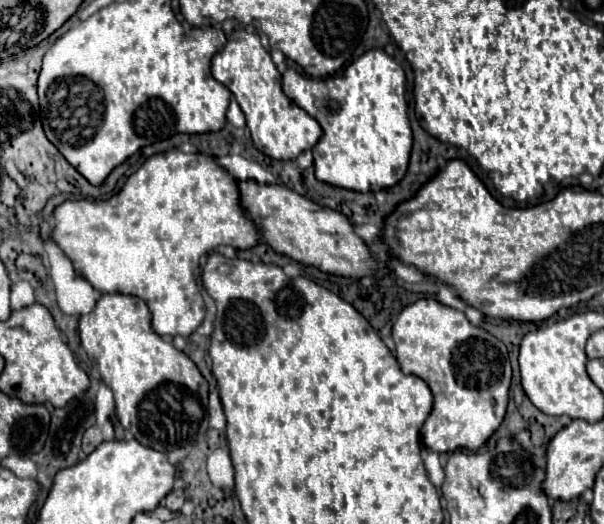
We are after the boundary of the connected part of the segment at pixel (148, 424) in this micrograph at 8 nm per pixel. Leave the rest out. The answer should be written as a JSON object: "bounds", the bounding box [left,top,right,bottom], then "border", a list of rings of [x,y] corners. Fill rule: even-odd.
{"bounds":[78,294,208,452],"border":[[[102,294],[100,300],[96,302],[94,310],[92,310],[90,314],[80,316],[80,326],[78,326],[78,330],[80,330],[82,348],[86,350],[88,358],[90,358],[90,360],[94,362],[94,366],[98,368],[98,372],[100,372],[100,376],[102,376],[102,382],[108,384],[108,386],[112,388],[112,392],[114,392],[114,398],[116,398],[116,416],[118,416],[118,420],[120,420],[120,424],[122,424],[126,430],[130,430],[132,436],[134,436],[140,444],[150,446],[150,448],[154,448],[154,450],[158,450],[158,452],[172,452],[172,450],[176,450],[176,448],[182,448],[182,446],[188,446],[188,444],[196,442],[200,436],[206,434],[206,430],[208,430],[208,412],[206,412],[206,410],[208,410],[208,382],[206,382],[204,376],[200,374],[198,366],[196,366],[184,352],[176,350],[174,344],[166,342],[162,336],[158,336],[158,334],[152,330],[152,314],[150,314],[150,310],[148,310],[148,306],[146,306],[144,300],[140,300],[140,298],[136,298],[136,296]]]}

